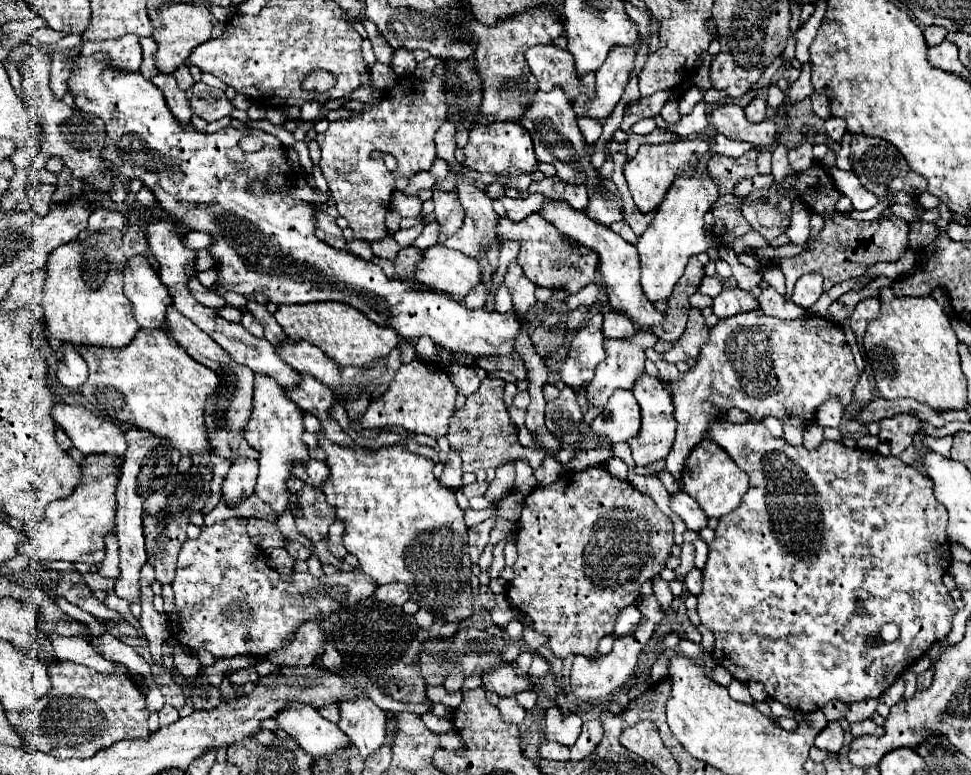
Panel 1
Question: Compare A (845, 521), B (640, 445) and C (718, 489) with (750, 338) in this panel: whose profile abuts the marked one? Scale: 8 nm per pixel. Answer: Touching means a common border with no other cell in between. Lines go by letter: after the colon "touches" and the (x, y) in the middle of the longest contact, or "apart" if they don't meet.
A: touches (713, 415)
B: touches (674, 420)
C: touches (686, 461)

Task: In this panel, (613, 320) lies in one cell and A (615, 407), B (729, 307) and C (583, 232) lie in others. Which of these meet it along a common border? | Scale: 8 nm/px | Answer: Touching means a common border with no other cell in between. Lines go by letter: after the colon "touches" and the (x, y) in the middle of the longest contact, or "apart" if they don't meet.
A: apart
B: apart
C: touches (625, 317)

